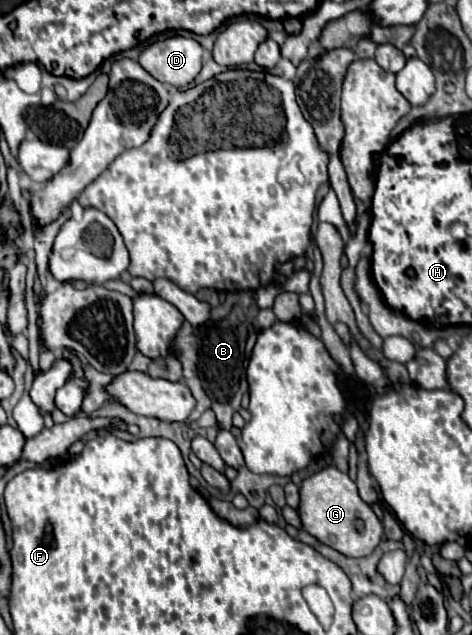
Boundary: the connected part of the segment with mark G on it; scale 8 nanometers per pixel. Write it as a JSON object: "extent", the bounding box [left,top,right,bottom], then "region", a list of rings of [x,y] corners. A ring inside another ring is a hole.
{"extent":[300,467,382,557],"region":[[[324,467],[302,481],[300,487],[300,519],[304,531],[318,537],[324,545],[348,557],[366,557],[382,539],[382,525],[376,513],[358,497],[356,483],[336,467]]]}

